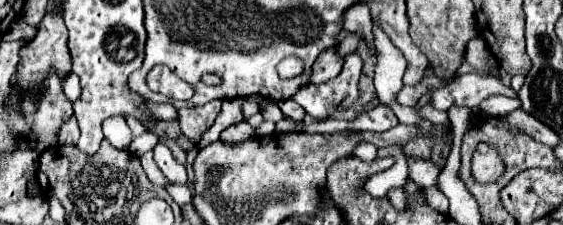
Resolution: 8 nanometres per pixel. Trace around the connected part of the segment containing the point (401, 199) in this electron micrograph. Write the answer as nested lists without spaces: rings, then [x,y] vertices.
[[[398,187],[398,189],[392,189],[390,193],[388,193],[388,199],[392,201],[392,205],[396,207],[396,209],[406,209],[410,203],[408,203],[408,195],[404,193],[404,189],[402,187]]]

